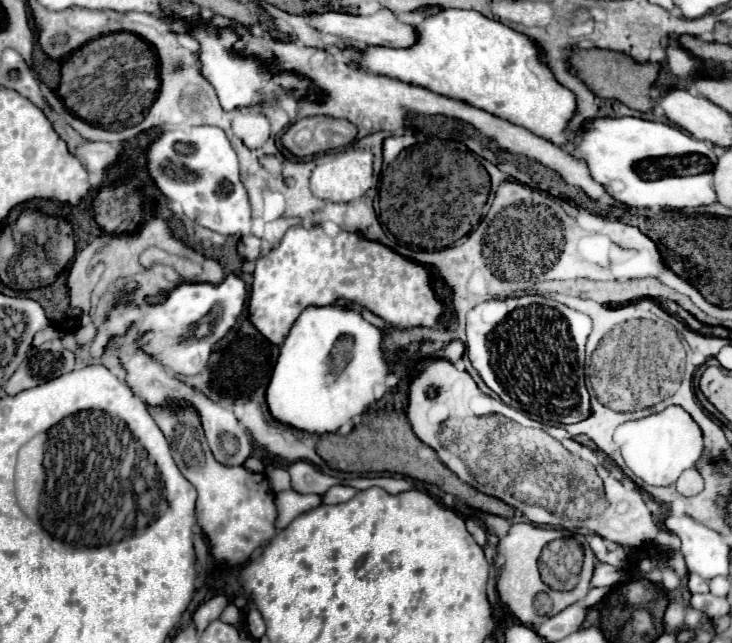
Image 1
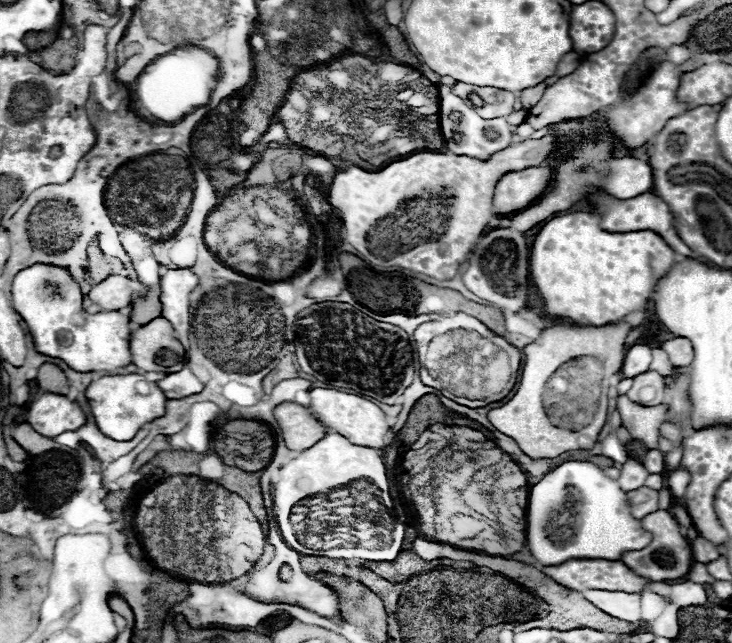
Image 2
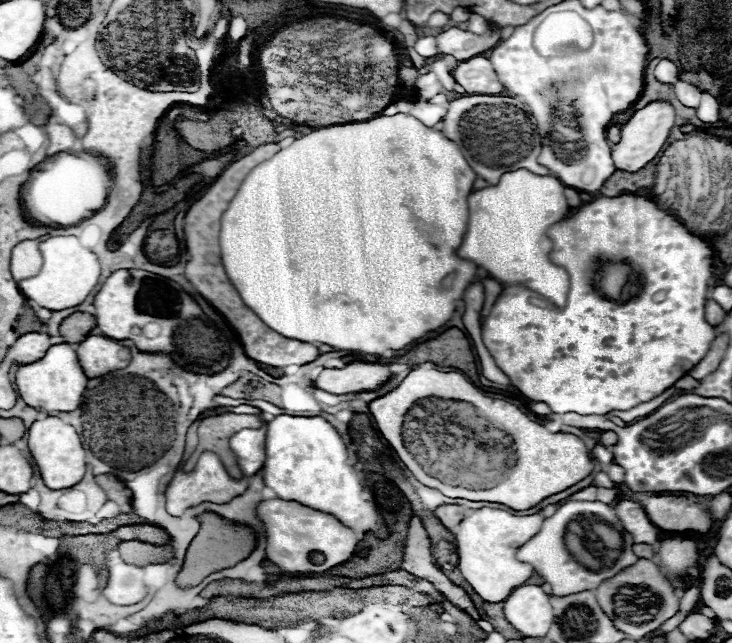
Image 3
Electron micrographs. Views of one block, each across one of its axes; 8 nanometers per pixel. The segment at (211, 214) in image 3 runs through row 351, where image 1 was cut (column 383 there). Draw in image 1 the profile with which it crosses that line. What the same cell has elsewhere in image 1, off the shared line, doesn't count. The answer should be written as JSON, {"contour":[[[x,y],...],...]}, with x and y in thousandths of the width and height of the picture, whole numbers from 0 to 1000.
{"contour":[[[399,351],[374,389],[350,404],[339,488],[342,501],[372,535],[388,532],[396,501],[402,501],[418,476],[443,476],[459,467],[489,470],[544,513],[571,507],[596,510],[607,488],[607,473],[593,454],[590,429],[582,414],[541,395],[519,376],[500,373],[486,361],[464,358],[456,370],[448,364],[440,370],[434,358]]]}

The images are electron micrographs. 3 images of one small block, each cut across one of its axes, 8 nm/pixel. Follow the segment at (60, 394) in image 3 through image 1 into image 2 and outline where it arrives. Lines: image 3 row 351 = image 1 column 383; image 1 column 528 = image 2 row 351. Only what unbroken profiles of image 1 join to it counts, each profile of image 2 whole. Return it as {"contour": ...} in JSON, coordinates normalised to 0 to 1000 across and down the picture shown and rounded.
{"contour":[[[46,411],[33,420],[27,420],[16,435],[16,476],[36,501],[46,538],[55,551],[85,557],[98,575],[104,579],[153,579],[158,572],[169,572],[178,566],[178,516],[191,507],[178,498],[175,488],[164,485],[137,485],[137,488],[117,488],[112,479],[112,451],[107,442],[96,448],[96,429],[87,423],[79,423],[79,417],[68,411]]]}

